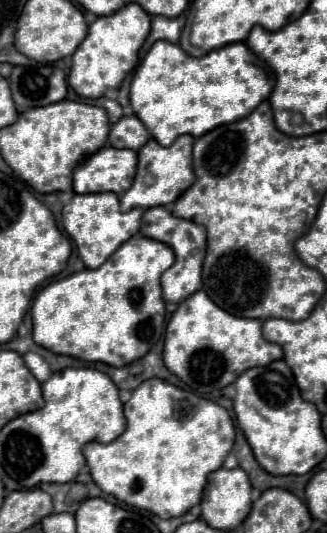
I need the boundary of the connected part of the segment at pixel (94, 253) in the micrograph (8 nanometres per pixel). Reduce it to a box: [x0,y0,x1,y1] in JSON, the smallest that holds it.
[63,193,143,269]

